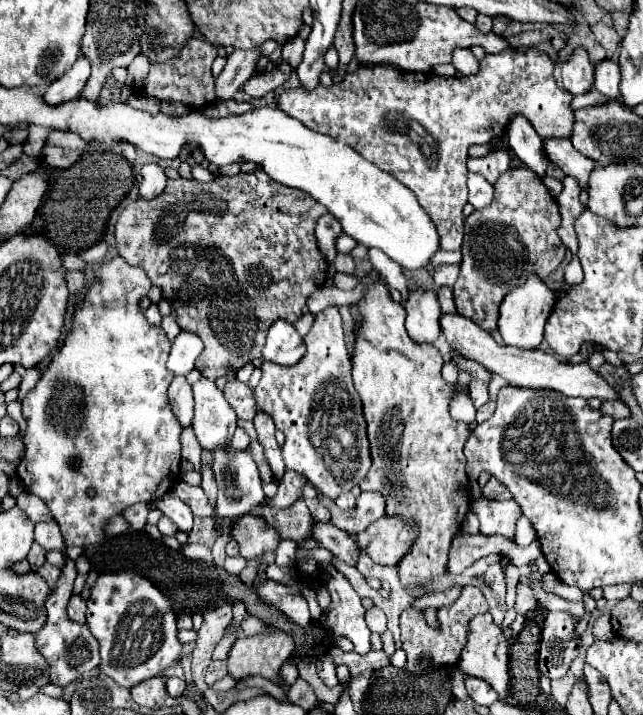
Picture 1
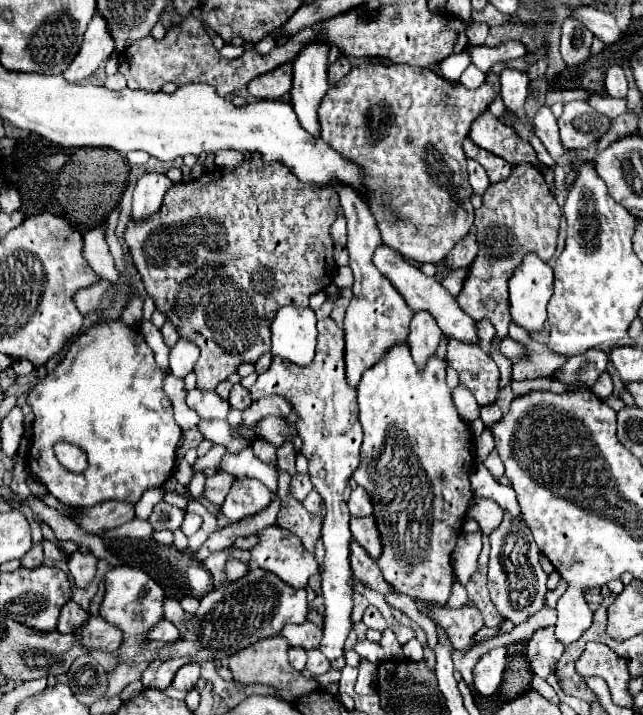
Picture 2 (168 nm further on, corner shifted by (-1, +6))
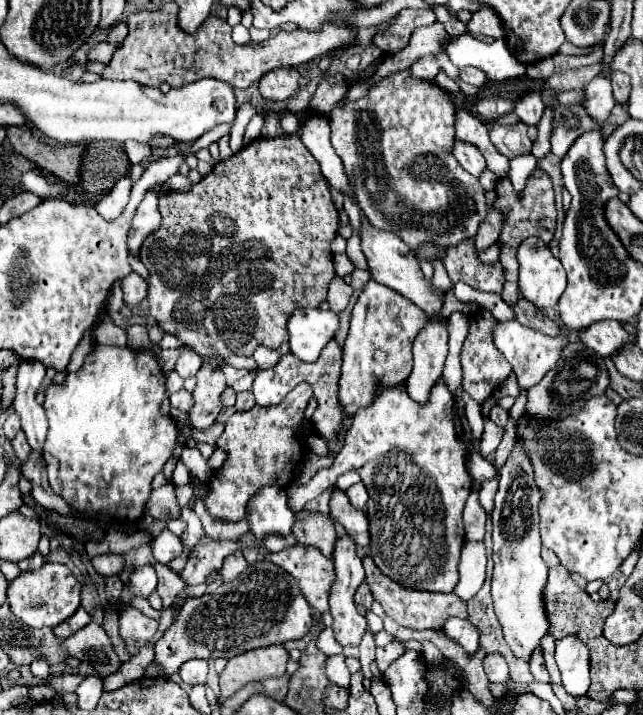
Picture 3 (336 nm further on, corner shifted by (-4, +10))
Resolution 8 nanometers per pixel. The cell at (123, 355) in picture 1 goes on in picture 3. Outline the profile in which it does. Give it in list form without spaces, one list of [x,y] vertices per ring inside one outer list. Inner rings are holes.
[[[97,344],[93,348],[93,352],[85,358],[85,364],[77,372],[69,372],[67,380],[63,384],[59,384],[59,386],[49,384],[45,388],[45,402],[43,402],[45,414],[49,418],[49,434],[47,434],[47,440],[45,440],[45,446],[43,446],[43,456],[47,460],[49,484],[55,490],[55,494],[59,494],[77,512],[85,512],[85,514],[107,512],[109,516],[113,516],[117,520],[129,520],[129,522],[137,522],[139,518],[143,518],[145,504],[147,504],[149,494],[153,490],[151,488],[153,476],[163,470],[163,464],[171,458],[173,448],[177,444],[177,426],[175,426],[175,422],[159,412],[159,404],[161,404],[163,396],[165,396],[165,376],[161,372],[157,360],[147,352],[135,352],[135,350],[127,348],[127,346],[117,348],[117,346],[101,346],[101,344]]]

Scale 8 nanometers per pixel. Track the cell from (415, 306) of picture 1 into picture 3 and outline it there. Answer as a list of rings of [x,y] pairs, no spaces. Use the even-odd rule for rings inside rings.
[[[429,322],[413,344],[413,372],[403,382],[405,392],[417,402],[429,400],[431,388],[443,374],[447,358],[447,326]]]

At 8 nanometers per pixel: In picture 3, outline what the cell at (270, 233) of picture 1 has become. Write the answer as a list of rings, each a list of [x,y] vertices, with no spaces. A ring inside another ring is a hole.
[[[297,134],[287,138],[257,138],[229,160],[219,162],[191,190],[163,196],[159,200],[159,212],[163,216],[161,228],[153,232],[141,248],[141,262],[151,274],[147,294],[149,312],[165,334],[177,336],[179,342],[191,346],[205,358],[197,372],[195,404],[187,412],[189,422],[201,430],[209,428],[223,408],[221,394],[227,386],[217,364],[219,358],[229,354],[251,356],[259,344],[279,348],[289,340],[287,320],[295,308],[319,308],[327,298],[329,282],[335,276],[329,242],[337,234],[339,214],[319,162]],[[237,324],[241,332],[233,334]],[[227,336],[239,338],[239,344],[227,344]],[[241,340],[247,342],[241,344]]]

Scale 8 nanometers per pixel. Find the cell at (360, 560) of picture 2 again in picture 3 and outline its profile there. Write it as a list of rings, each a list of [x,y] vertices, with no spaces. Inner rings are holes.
[[[371,556],[363,558],[363,566],[365,566],[365,580],[373,592],[373,598],[383,606],[385,614],[389,618],[393,618],[397,624],[407,626],[407,628],[415,628],[415,630],[425,630],[425,628],[441,628],[443,622],[449,616],[459,616],[465,618],[467,616],[467,604],[451,594],[439,594],[439,592],[419,592],[419,590],[411,590],[411,588],[403,588],[401,584],[395,584],[391,578],[387,578],[371,560]]]

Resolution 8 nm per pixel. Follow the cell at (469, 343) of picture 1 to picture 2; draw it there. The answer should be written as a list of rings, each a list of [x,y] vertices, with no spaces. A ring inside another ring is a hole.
[[[382,244],[380,248],[376,248],[376,252],[374,252],[374,266],[394,284],[394,288],[404,296],[406,304],[408,304],[414,312],[428,310],[428,312],[436,318],[436,322],[438,322],[440,330],[444,332],[444,336],[454,338],[454,340],[458,340],[458,342],[464,342],[464,344],[468,344],[468,346],[480,346],[476,320],[472,320],[472,318],[456,304],[456,300],[450,296],[450,292],[448,292],[436,278],[428,278],[426,274],[422,274],[422,270],[420,270],[418,266],[412,266],[412,264],[408,264],[406,260],[402,260],[402,256],[400,256],[396,250],[388,248],[386,244]]]

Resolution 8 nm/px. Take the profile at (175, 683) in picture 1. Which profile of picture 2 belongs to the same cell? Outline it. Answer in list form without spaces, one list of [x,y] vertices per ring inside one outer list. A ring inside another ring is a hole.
[[[188,664],[188,666],[182,666],[176,672],[176,676],[172,680],[172,686],[176,690],[192,690],[196,686],[198,678],[200,678],[200,666],[198,664]]]

